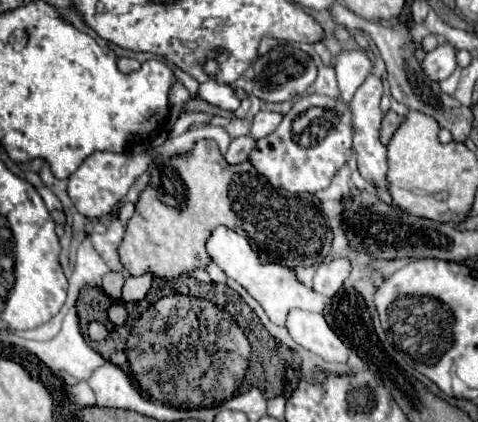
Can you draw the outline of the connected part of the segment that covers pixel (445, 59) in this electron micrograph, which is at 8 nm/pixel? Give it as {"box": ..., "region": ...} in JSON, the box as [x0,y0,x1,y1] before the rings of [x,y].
{"box":[423,43,457,81],"region":[[[443,43],[431,53],[427,53],[423,61],[423,71],[429,79],[433,81],[443,81],[447,79],[455,69],[457,69],[457,49],[451,43]]]}

